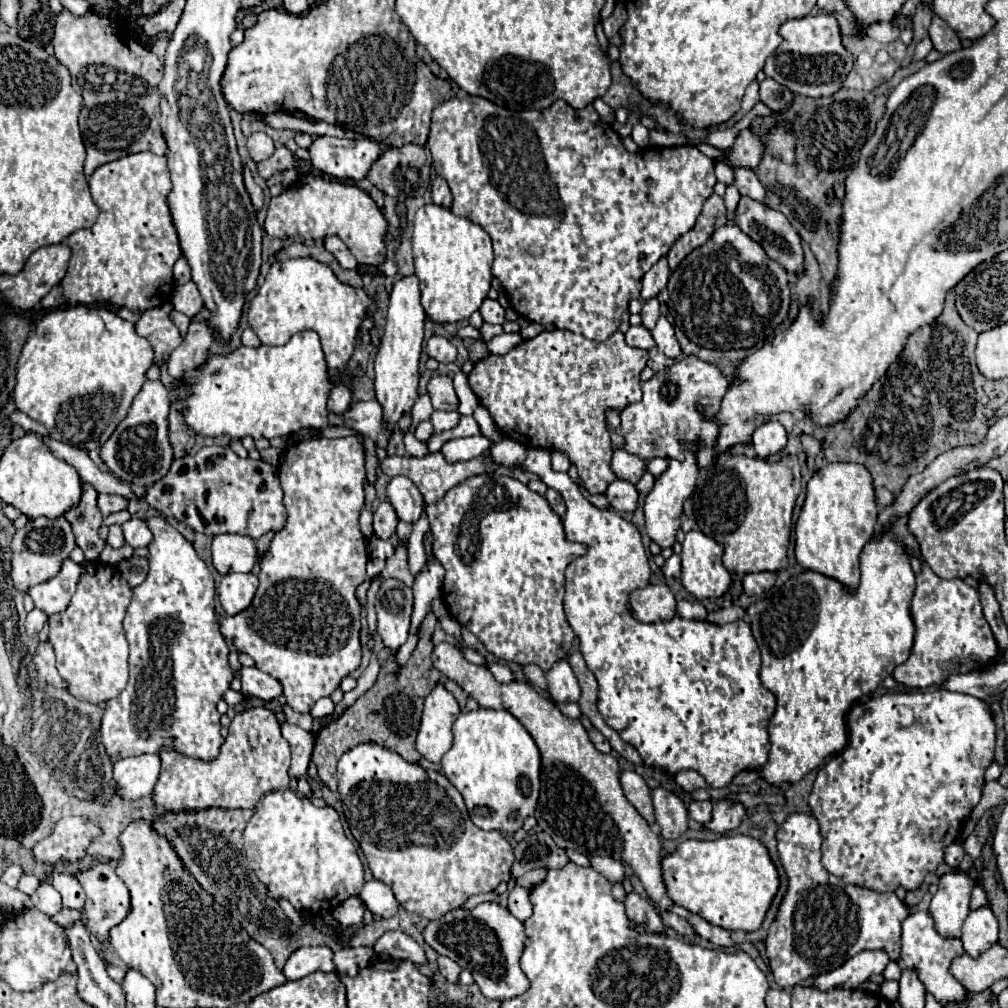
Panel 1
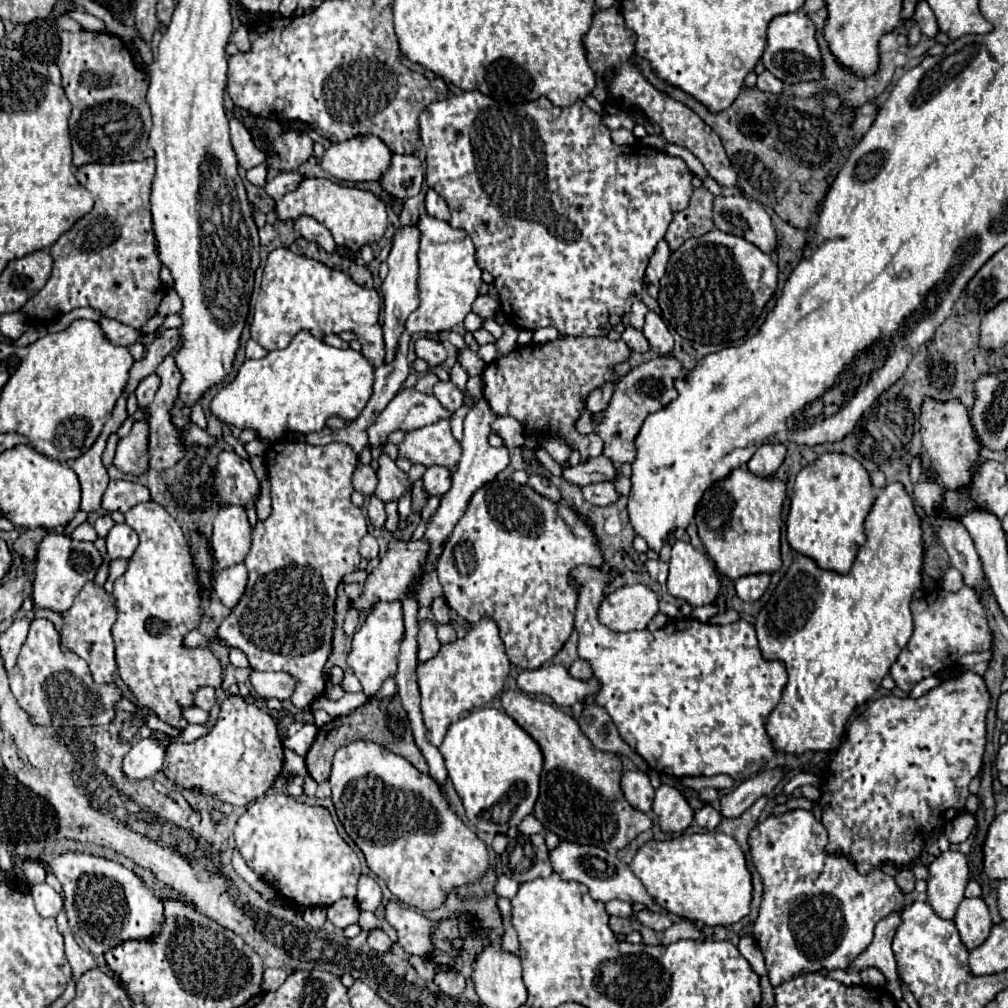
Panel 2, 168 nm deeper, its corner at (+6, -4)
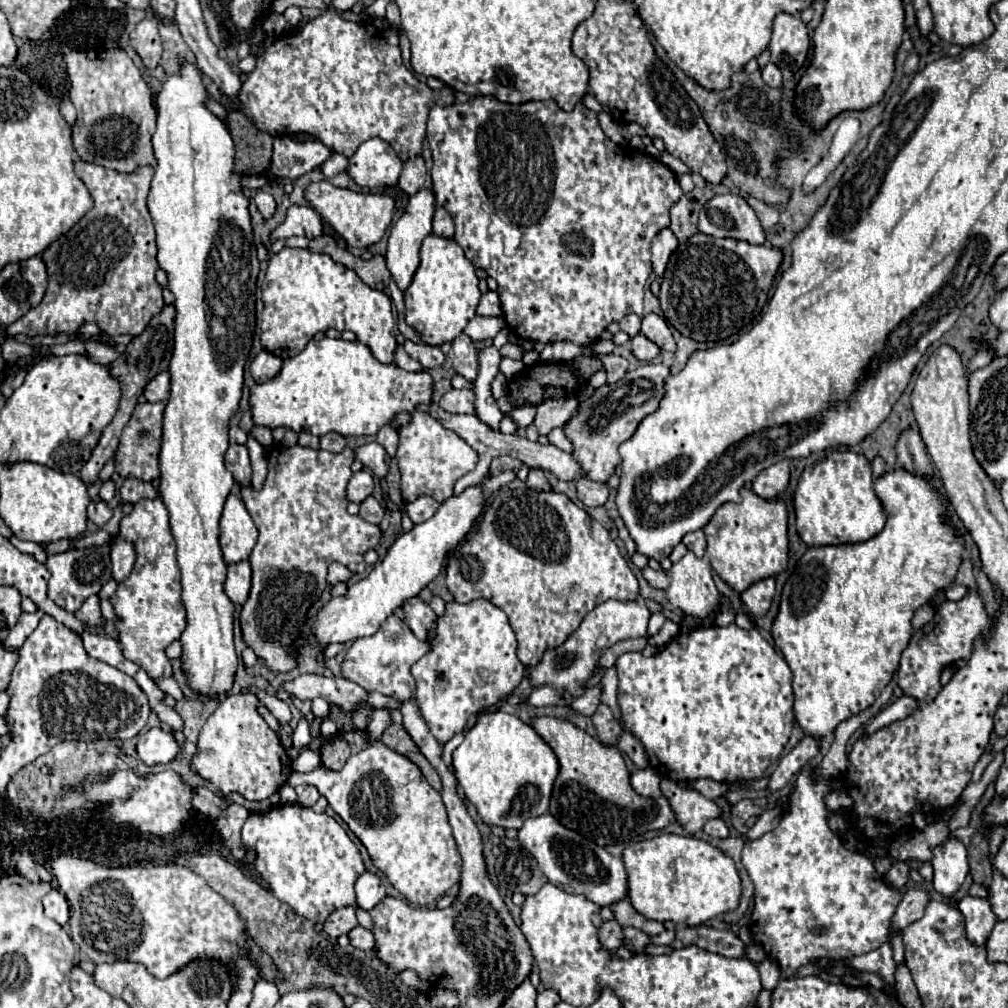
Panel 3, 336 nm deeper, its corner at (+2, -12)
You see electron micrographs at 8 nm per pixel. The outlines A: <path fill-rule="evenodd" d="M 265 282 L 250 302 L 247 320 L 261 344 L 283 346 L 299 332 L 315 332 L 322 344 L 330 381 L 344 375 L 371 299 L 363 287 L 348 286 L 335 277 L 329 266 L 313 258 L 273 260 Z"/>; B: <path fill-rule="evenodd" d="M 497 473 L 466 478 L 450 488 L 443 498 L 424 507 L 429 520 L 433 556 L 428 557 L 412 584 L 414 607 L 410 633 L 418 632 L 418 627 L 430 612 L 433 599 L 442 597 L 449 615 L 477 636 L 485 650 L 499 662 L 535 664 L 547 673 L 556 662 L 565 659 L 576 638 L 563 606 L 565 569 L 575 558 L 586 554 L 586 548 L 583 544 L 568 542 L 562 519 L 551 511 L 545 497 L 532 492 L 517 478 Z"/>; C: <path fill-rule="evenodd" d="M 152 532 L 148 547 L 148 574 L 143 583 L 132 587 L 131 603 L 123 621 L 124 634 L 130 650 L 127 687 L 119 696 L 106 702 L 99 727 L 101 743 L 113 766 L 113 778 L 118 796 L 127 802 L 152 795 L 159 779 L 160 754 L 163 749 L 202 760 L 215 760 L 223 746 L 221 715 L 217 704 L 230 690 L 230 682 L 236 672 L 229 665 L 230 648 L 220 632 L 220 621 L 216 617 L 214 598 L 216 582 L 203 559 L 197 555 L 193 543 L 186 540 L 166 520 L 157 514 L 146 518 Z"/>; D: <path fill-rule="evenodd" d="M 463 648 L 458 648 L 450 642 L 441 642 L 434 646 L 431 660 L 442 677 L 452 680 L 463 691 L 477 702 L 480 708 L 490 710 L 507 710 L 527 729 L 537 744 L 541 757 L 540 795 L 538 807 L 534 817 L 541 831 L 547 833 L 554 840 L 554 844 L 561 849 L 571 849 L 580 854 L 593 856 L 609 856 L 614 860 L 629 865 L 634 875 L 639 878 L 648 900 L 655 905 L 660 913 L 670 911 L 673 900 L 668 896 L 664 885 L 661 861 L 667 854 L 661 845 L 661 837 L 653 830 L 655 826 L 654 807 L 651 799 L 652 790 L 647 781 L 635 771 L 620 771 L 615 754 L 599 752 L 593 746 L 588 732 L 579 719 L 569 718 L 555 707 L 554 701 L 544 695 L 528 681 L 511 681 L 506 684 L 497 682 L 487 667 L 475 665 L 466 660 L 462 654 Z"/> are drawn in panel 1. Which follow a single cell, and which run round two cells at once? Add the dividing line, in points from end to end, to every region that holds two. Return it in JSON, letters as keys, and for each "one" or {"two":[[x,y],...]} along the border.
{"A":"one","B":{"two":[[433,555],[444,569],[441,583],[442,596]]},"C":{"two":[[159,756],[155,753],[142,753],[140,755],[123,757],[114,763]]},"D":{"two":[[620,771],[619,784],[624,797],[652,826]]}}

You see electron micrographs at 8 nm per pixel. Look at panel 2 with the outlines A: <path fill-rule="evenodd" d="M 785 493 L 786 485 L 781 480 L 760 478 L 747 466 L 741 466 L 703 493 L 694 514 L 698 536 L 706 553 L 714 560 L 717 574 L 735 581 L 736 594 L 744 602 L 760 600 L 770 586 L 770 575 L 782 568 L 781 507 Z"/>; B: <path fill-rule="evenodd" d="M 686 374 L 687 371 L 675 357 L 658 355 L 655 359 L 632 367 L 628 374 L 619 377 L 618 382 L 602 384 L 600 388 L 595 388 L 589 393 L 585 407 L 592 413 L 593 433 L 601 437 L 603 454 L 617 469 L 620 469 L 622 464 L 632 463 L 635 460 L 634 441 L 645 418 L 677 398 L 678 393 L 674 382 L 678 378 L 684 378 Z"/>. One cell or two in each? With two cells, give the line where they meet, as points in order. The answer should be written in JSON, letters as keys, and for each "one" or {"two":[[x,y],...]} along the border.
{"A":{"two":[[770,574],[764,572],[749,573],[735,581]]},"B":{"two":[[614,383],[612,394],[606,406],[601,411],[592,414]]}}

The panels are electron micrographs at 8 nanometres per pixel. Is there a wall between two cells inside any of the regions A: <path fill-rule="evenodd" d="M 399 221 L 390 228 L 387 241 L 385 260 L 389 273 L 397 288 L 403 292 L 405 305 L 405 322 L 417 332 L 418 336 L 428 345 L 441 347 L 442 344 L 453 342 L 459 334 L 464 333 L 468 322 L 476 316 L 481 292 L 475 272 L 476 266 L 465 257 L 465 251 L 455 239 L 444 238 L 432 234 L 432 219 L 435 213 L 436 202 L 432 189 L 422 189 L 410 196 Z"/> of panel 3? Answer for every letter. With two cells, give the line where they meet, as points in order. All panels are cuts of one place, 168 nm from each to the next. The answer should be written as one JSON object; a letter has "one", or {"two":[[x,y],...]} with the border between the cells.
{"A":{"two":[[431,233],[422,240],[418,266],[412,276],[412,282],[403,293]]}}

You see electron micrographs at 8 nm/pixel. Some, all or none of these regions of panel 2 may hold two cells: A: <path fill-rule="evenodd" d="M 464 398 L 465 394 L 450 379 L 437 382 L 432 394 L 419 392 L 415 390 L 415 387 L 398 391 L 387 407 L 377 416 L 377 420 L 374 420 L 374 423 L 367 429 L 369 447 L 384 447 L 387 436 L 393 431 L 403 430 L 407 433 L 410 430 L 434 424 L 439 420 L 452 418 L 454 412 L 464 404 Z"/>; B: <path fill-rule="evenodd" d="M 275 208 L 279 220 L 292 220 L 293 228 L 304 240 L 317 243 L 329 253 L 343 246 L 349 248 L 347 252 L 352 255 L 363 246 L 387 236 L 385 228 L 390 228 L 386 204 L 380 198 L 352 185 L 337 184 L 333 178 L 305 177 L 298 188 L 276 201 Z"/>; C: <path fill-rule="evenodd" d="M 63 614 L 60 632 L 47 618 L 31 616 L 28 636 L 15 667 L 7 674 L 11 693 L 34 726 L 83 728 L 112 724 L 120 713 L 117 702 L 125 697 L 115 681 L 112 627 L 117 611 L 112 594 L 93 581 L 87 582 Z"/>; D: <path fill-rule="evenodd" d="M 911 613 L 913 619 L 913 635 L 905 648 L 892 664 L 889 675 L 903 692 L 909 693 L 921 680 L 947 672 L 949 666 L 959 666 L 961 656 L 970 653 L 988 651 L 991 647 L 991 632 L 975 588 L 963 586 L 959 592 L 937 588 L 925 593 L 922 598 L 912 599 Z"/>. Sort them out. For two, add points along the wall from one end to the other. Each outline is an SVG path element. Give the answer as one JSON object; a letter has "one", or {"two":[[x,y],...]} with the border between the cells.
{"A":{"two":[[432,392],[434,397],[444,407],[453,412]]},"B":{"two":[[292,221],[302,213],[312,215],[328,229],[334,244],[338,248]]},"C":{"two":[[60,632],[61,641],[85,661],[92,677],[98,683],[114,681]]},"D":"one"}

